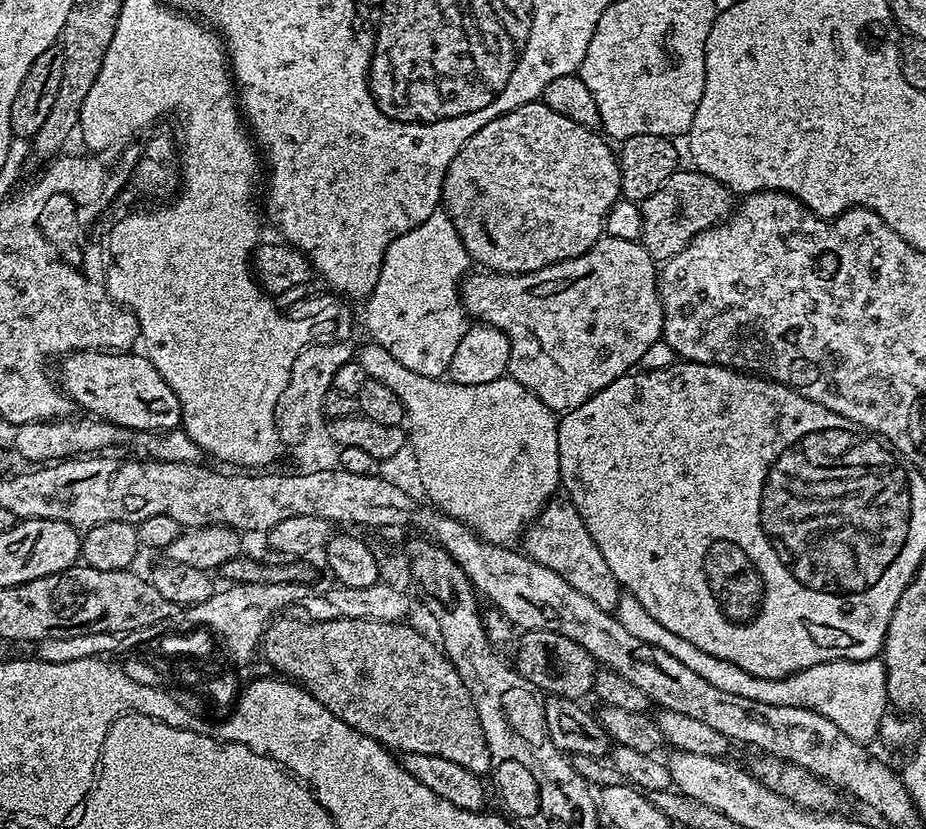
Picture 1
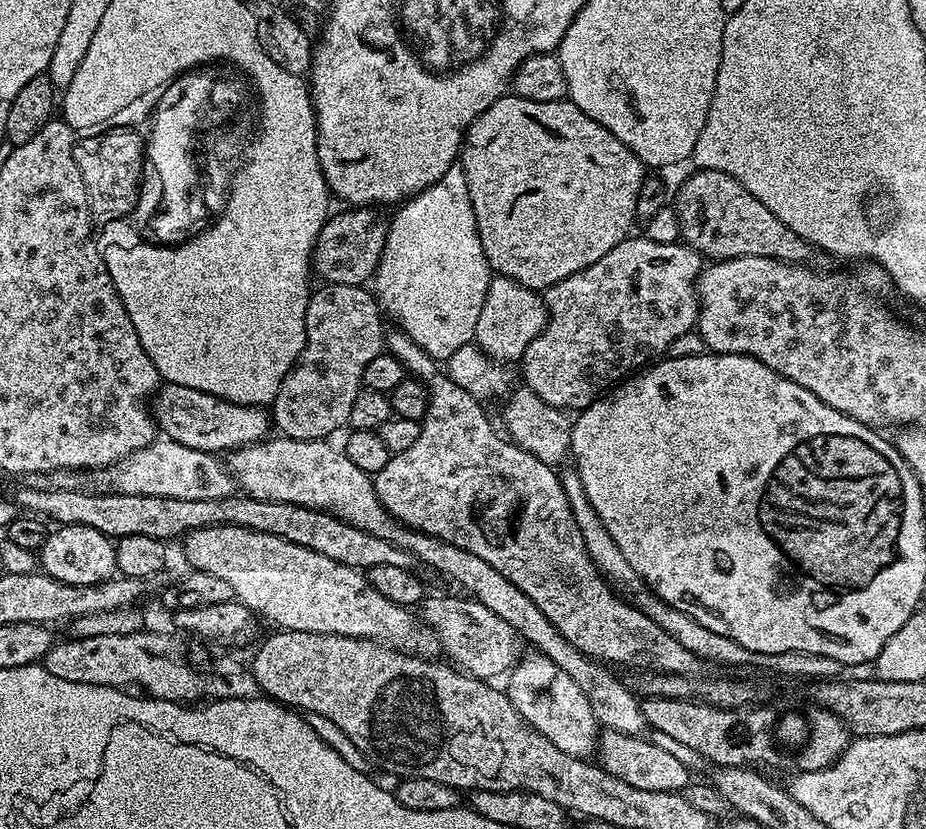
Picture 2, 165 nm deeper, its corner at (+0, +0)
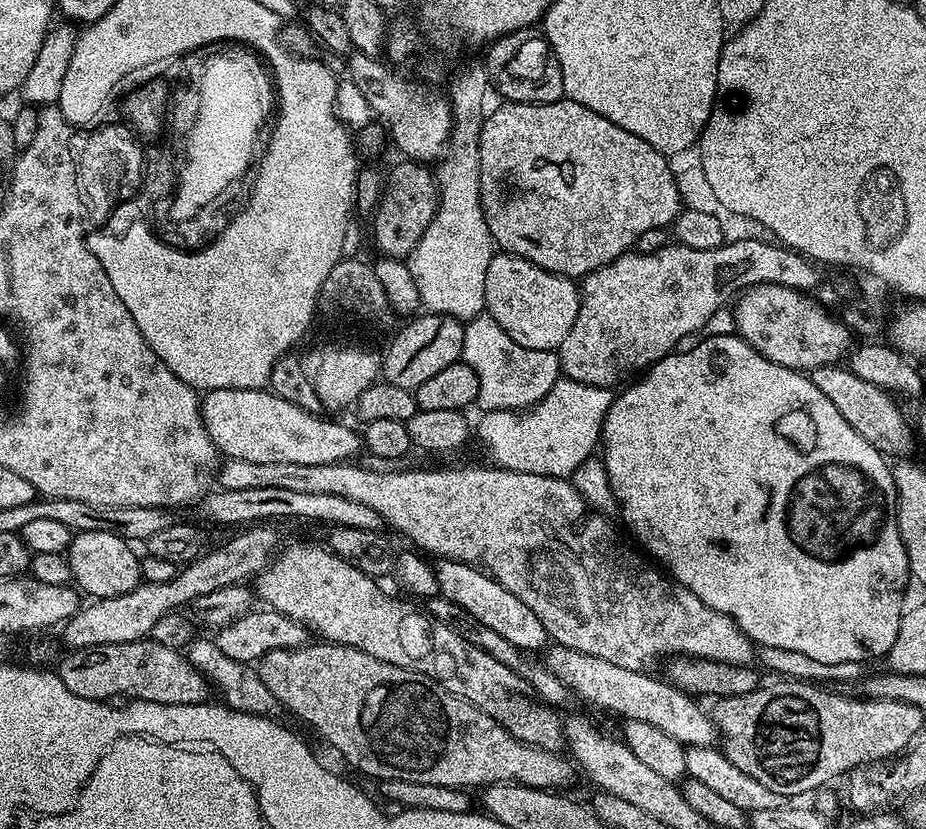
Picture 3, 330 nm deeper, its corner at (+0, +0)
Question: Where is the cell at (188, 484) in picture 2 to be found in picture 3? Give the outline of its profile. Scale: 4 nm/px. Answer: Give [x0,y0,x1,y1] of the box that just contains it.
[218,459,754,672]

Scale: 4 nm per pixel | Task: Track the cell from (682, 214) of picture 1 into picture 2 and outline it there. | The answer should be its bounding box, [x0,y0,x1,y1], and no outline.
[674,168,814,264]

